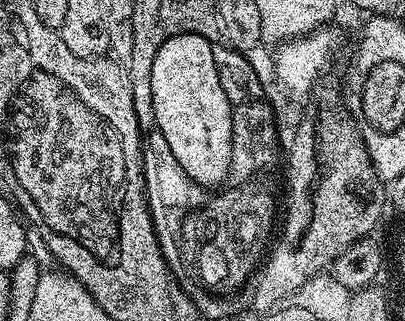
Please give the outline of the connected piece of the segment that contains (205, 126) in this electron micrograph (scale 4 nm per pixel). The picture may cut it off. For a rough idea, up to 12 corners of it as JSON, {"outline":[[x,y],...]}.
{"outline":[[175,35],[150,76],[156,130],[202,186],[229,178],[234,108],[214,44]]}

